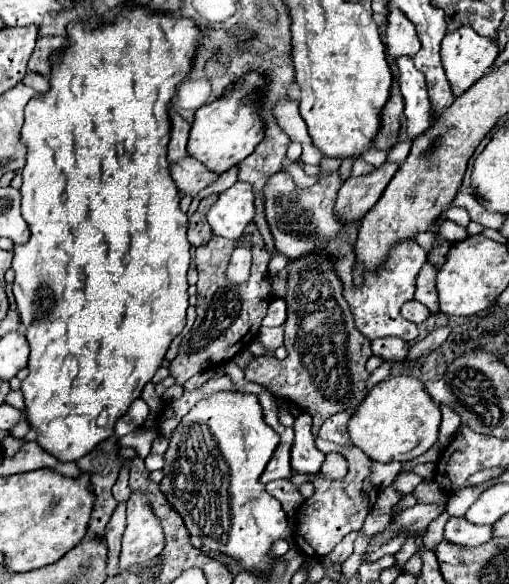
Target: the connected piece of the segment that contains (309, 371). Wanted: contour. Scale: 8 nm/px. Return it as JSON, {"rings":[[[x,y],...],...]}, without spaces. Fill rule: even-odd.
{"rings":[[[317,252],[307,254],[305,258],[289,262],[287,270],[289,270],[289,280],[287,280],[285,348],[289,354],[285,360],[277,360],[274,356],[255,357],[243,372],[245,372],[245,380],[265,386],[273,396],[283,396],[303,412],[311,414],[313,434],[317,438],[321,424],[327,420],[327,416],[331,416],[331,412],[341,412],[343,408],[349,408],[349,406],[355,408],[357,404],[363,402],[365,380],[369,378],[365,362],[371,356],[371,342],[361,332],[357,332],[353,324],[353,316],[349,314],[349,304],[341,294],[341,282],[333,272],[333,262],[325,254],[317,254]]]}

